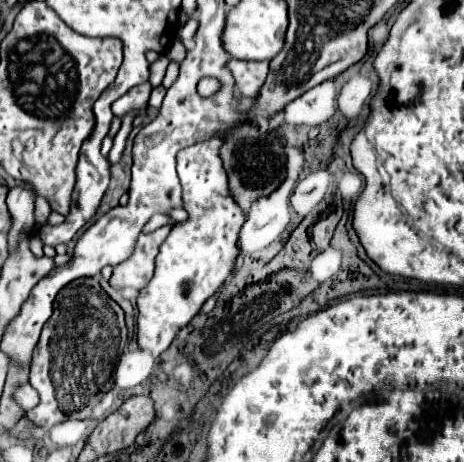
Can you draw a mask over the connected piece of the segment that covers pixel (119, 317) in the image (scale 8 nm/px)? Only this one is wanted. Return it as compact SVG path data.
M80 278L64 286L54 300L54 314L44 324L36 346L30 384L40 394L40 404L26 416L42 428L64 420L92 418L92 408L112 390L116 364L128 346L122 308L102 290L96 278Z

